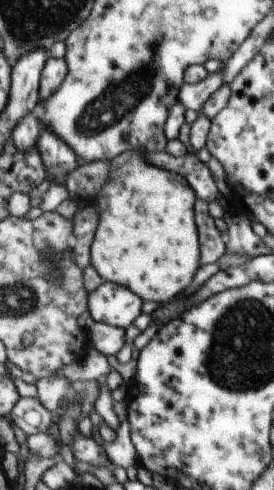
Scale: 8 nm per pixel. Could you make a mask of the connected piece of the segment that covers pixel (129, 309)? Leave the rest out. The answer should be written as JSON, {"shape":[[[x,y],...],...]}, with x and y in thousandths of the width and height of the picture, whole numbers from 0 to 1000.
{"shape":[[[372,576],[325,598],[325,641],[343,657],[445,669],[453,676],[507,645],[515,610],[445,582]]]}

